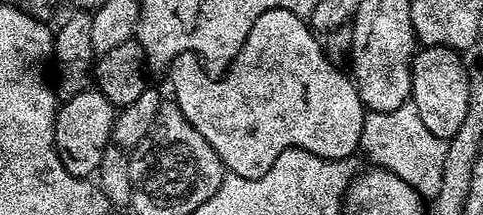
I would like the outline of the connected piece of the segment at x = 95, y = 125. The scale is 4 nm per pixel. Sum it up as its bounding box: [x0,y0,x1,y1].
[54,88,116,178]

